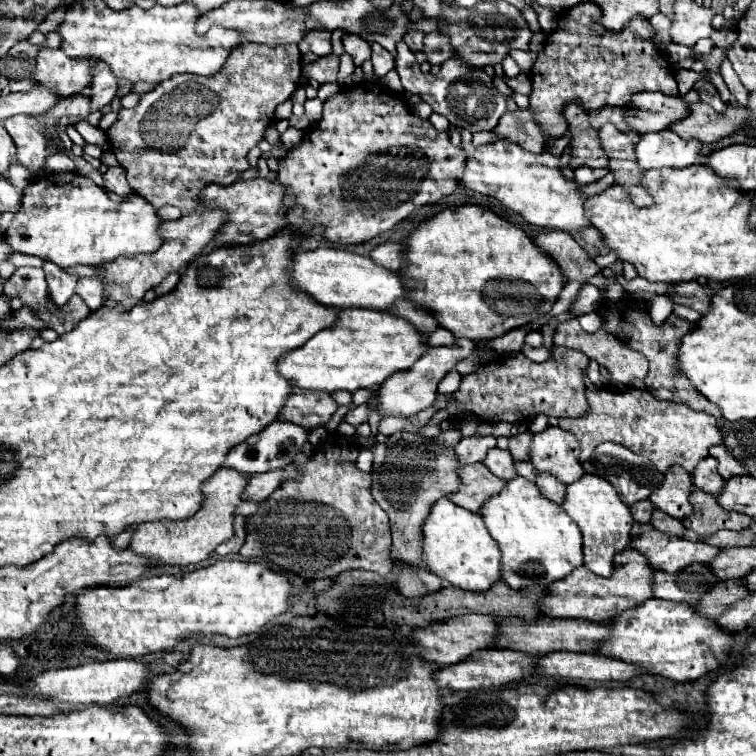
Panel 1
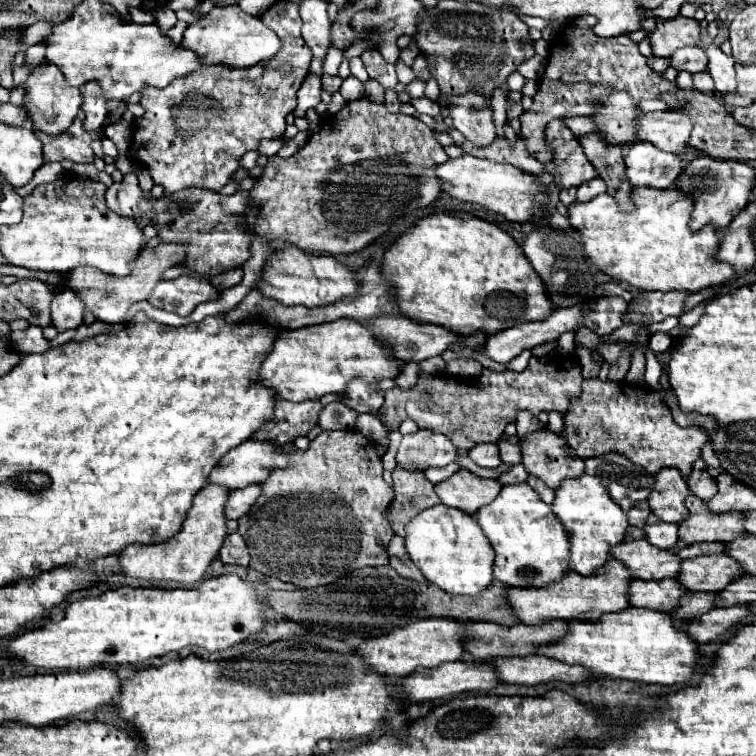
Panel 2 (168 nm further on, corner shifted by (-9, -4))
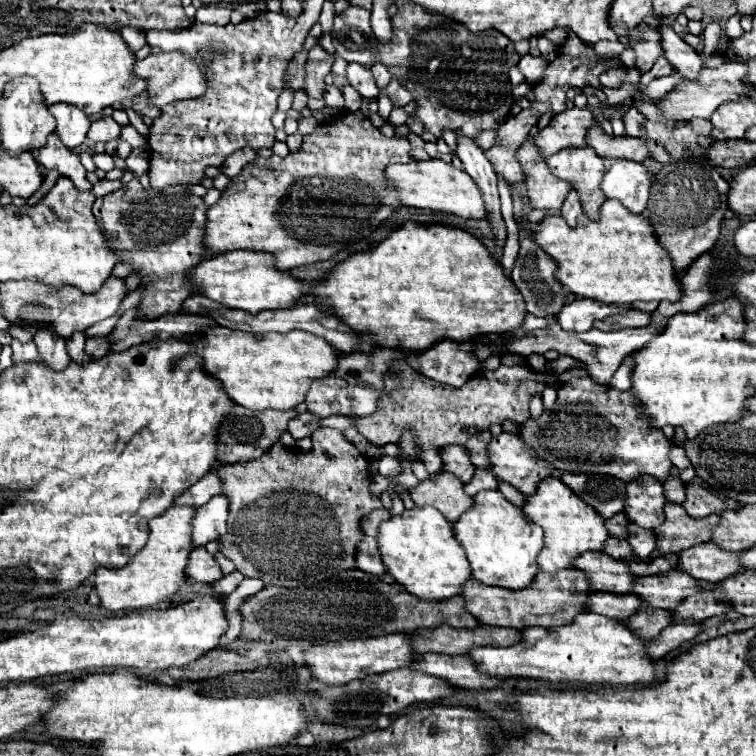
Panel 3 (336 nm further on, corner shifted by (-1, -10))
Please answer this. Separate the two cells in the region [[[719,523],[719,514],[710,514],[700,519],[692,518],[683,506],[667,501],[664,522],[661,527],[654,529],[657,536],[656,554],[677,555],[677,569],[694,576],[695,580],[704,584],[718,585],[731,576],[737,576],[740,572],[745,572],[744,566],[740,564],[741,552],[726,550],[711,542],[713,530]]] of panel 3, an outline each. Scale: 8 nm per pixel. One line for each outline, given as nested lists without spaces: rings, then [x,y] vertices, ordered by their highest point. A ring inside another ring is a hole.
[[[667,501],[664,522],[654,529],[657,536],[656,554],[678,555],[694,545],[711,542],[713,530],[719,523],[719,514],[692,518],[683,506]]]
[[[712,542],[694,545],[679,552],[677,558],[677,569],[704,584],[718,585],[731,576],[745,572],[744,566],[740,564],[741,552],[720,548]]]

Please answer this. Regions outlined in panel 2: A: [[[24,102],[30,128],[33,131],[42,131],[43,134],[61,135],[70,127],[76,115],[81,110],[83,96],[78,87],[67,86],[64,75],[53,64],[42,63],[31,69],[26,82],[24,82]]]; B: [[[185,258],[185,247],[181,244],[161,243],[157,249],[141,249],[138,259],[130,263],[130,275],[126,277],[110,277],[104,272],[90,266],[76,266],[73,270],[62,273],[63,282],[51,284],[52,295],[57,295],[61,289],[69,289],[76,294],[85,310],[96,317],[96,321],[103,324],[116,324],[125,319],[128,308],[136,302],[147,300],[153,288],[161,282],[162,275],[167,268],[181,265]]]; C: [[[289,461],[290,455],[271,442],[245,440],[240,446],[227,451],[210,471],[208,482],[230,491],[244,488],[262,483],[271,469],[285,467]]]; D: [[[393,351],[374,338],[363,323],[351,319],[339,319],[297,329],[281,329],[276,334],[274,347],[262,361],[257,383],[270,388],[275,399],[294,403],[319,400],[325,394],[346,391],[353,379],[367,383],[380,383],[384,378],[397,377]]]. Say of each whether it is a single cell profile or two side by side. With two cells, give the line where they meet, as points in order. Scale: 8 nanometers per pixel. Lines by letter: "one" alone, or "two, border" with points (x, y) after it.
A: one
B: one
C: one
D: one

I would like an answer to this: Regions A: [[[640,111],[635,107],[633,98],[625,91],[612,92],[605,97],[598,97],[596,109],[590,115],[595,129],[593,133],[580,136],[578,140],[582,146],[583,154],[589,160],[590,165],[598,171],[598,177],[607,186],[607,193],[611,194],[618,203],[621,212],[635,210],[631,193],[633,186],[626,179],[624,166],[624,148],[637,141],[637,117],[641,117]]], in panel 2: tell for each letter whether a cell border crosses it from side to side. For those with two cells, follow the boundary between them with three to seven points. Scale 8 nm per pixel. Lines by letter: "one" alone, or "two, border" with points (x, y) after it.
A: two, border (593, 132), (610, 143), (624, 147)

